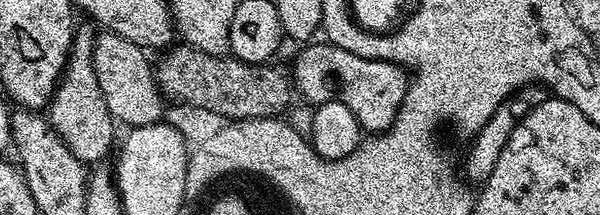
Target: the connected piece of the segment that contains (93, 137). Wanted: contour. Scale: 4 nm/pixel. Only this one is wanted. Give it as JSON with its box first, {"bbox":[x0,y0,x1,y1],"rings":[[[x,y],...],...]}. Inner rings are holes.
{"bbox":[46,28,114,166],"rings":[[[84,28],[72,38],[72,48],[68,51],[68,64],[56,93],[46,109],[46,119],[64,140],[64,145],[72,151],[85,166],[96,166],[112,148],[112,127],[114,121],[106,106],[106,98],[102,98],[102,86],[98,86],[98,74],[94,74],[94,42],[96,36],[90,29]]]}

